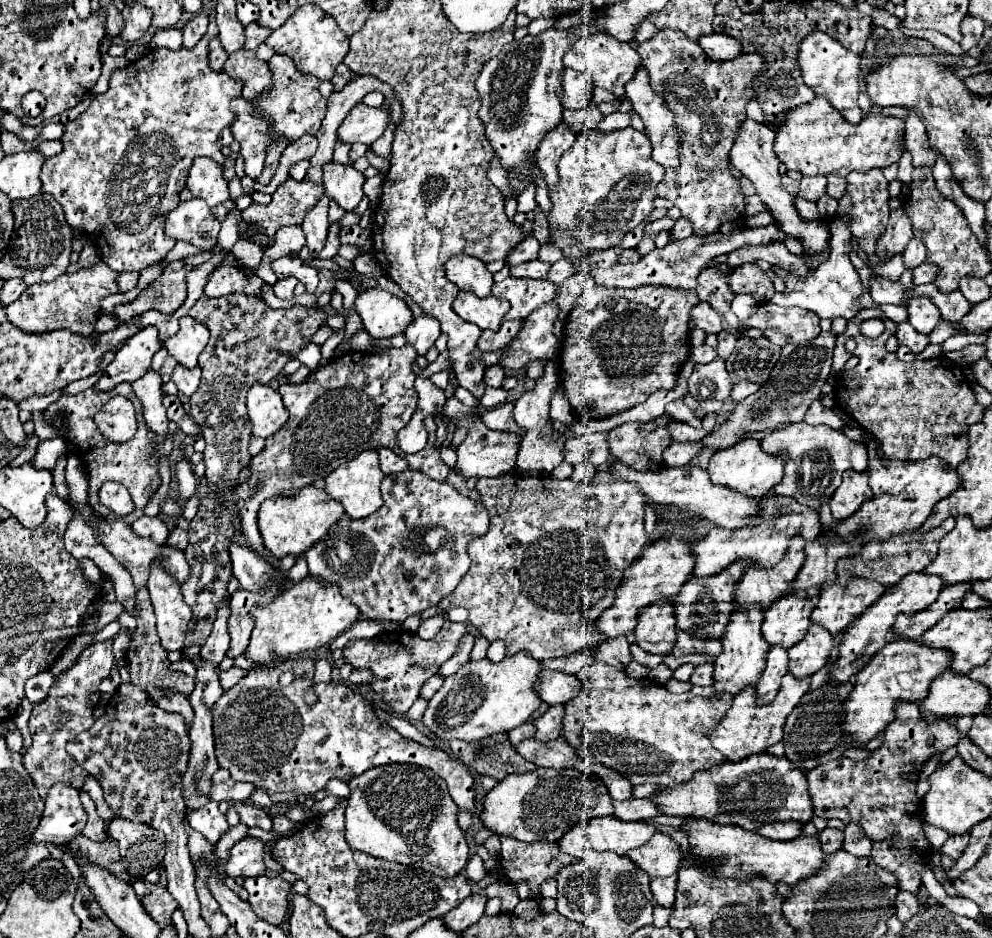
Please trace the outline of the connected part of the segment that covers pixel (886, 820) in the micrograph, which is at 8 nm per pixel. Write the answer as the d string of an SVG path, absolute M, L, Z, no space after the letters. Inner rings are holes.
M898 703L896 719L882 735L882 747L872 751L866 761L840 757L808 771L808 793L816 815L828 817L830 811L836 809L842 811L842 819L860 823L870 841L874 841L872 861L878 867L892 871L902 891L918 893L922 885L920 873L928 867L932 857L932 845L922 827L922 799L916 795L918 775L928 759L954 747L960 741L960 733L948 719L926 723L918 703ZM930 737L934 737L932 745L928 743Z

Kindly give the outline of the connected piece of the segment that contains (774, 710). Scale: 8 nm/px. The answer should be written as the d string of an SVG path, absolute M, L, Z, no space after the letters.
M788 673L782 679L782 687L780 687L774 703L764 705L764 707L754 705L754 695L756 695L754 687L744 689L740 695L734 697L732 707L728 709L724 719L718 723L714 733L708 733L710 743L714 745L714 749L718 749L724 755L726 761L742 761L742 759L746 759L750 755L764 753L768 747L772 747L774 743L778 743L782 739L784 721L790 715L790 711L798 705L802 695L808 691L808 687L810 687L810 677L796 679L796 677L792 677Z

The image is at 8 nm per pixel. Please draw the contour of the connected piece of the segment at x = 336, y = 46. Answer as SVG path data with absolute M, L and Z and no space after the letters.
M304 5L280 29L272 31L272 35L266 39L266 45L274 47L280 55L292 57L298 71L312 73L318 79L330 81L334 77L334 67L342 63L344 55L350 49L350 39L346 37L346 33L342 33L334 17L330 17L318 5Z

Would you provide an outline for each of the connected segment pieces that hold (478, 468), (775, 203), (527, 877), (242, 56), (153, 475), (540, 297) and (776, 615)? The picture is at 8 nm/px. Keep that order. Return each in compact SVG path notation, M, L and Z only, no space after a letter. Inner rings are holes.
M452 397L450 401L446 401L444 405L444 415L448 417L472 417L472 425L468 429L468 437L462 441L462 445L458 447L458 463L456 463L456 469L466 477L498 477L502 473L508 473L516 467L516 453L518 453L518 441L520 437L514 435L514 433L498 433L498 431L490 431L480 415L478 415L478 409L474 407L466 407L462 405L456 397Z
M746 119L746 123L742 125L740 129L740 135L730 151L730 161L734 163L734 167L752 181L752 185L756 187L756 195L760 197L760 201L764 203L766 211L774 217L774 221L780 225L780 229L798 239L804 247L804 253L810 253L810 255L818 255L822 253L824 249L828 249L828 241L830 241L830 231L828 231L828 225L822 223L820 219L814 219L814 221L806 221L798 215L798 209L796 209L796 197L790 195L782 185L780 185L780 161L774 153L774 131L768 127L768 125L760 125L752 119Z
M500 837L502 841L502 851L500 851L500 865L504 869L504 875L506 875L506 881L516 885L516 883L528 883L530 887L530 895L534 899L540 899L540 885L548 879L556 879L558 875L558 869L566 867L566 865L572 865L574 859L564 855L562 859L562 853L558 849L558 843L550 843L550 841L534 841L534 843L524 843L524 841L518 841L514 837Z
M240 49L232 55L228 55L228 61L224 65L224 71L232 77L238 77L244 81L242 97L254 101L260 93L270 91L272 85L272 73L268 69L266 61L260 61L256 57L256 51Z
M122 383L122 385L118 385L116 389L112 389L112 391L108 391L108 393L98 393L98 391L94 391L94 389L88 389L88 391L78 393L78 395L62 395L58 401L54 401L54 403L44 411L44 421L46 421L48 425L52 425L52 423L50 423L50 417L56 415L56 413L60 413L60 415L66 419L66 423L68 423L68 437L70 437L70 441L74 443L76 457L78 457L80 461L84 461L86 473L88 473L88 477L90 477L90 481L88 481L88 499L90 499L90 504L93 509L102 515L106 521L115 519L113 512L100 503L98 491L100 491L102 483L106 483L106 481L116 481L116 483L122 483L122 485L128 489L128 493L130 493L130 497L132 497L132 501L134 501L134 511L132 511L130 515L126 515L126 523L130 525L134 519L142 517L146 503L150 501L150 497L156 493L156 489L158 489L158 485L160 485L158 459L160 459L162 455L166 455L166 453L172 451L172 437L168 435L166 441L164 441L164 445L162 445L156 453L150 451L150 449L152 449L152 447L150 447L150 441L152 441L156 435L154 435L154 433L146 427L146 423L144 423L142 405L140 405L136 393L132 391L132 385L130 385L130 383ZM116 395L128 397L128 399L134 403L134 407L136 407L138 431L136 431L136 435L134 435L130 441L126 441L126 443L110 443L110 441L106 441L106 439L102 437L102 433L98 433L98 425L94 425L94 415L98 413L98 409L100 409L106 401L110 401L112 397L116 397Z
M506 277L504 281L492 285L492 295L512 301L512 307L504 319L522 319L534 309L550 303L556 297L556 285L540 279Z
M808 589L794 595L786 595L764 613L762 637L770 645L794 647L806 635L810 627L810 613L818 603L820 589Z

